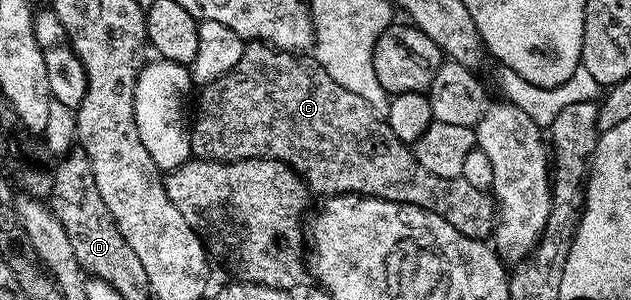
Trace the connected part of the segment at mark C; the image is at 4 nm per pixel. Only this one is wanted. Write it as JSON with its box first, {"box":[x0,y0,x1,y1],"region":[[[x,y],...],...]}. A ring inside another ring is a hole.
{"box":[190,42,496,240],"region":[[[261,42],[247,43],[240,62],[236,62],[236,66],[232,66],[232,70],[228,70],[228,74],[216,78],[210,84],[201,85],[199,92],[202,93],[199,96],[197,93],[196,96],[198,113],[195,116],[193,113],[192,127],[190,128],[190,151],[197,159],[224,160],[227,162],[232,160],[257,160],[259,158],[280,160],[306,181],[311,193],[323,192],[321,195],[326,198],[353,194],[355,196],[380,198],[388,202],[396,202],[397,204],[411,204],[417,208],[428,210],[440,218],[444,218],[444,222],[456,226],[456,230],[460,230],[460,234],[464,234],[473,240],[486,240],[493,233],[496,223],[496,205],[493,195],[489,191],[481,192],[476,190],[476,186],[471,186],[467,180],[461,178],[449,180],[448,178],[440,178],[440,174],[432,174],[432,170],[424,170],[424,166],[420,166],[420,162],[414,156],[411,145],[405,144],[400,138],[396,138],[396,134],[391,130],[389,124],[386,123],[383,117],[377,116],[370,109],[368,102],[364,102],[364,98],[359,98],[357,94],[352,94],[352,90],[344,90],[344,86],[332,82],[332,77],[328,75],[328,70],[324,70],[324,66],[320,66],[318,61],[309,55],[275,50],[269,44]]]}

